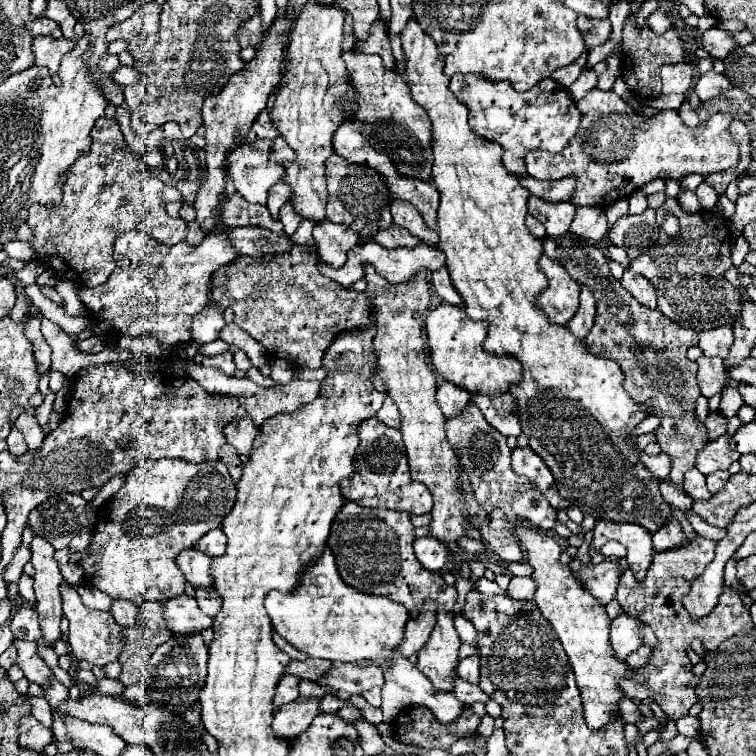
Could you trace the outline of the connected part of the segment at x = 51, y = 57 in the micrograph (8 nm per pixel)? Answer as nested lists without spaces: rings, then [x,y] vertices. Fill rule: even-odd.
[[[37,36],[33,38],[33,54],[37,66],[47,66],[55,85],[61,85],[58,70],[61,58],[73,48],[73,40],[67,38],[49,38],[49,36]]]

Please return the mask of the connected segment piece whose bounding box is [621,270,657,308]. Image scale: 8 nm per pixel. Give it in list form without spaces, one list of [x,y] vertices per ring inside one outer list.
[[[625,270],[623,278],[621,278],[621,284],[625,286],[625,290],[637,298],[643,306],[649,306],[649,308],[657,308],[657,298],[655,298],[655,288],[653,284],[645,278],[645,276],[639,276],[631,270]]]

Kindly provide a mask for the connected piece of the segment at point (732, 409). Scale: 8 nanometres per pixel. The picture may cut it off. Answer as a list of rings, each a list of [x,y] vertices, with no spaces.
[[[727,386],[727,388],[723,390],[723,400],[721,400],[721,406],[719,406],[719,408],[721,408],[721,412],[723,412],[725,418],[733,418],[743,404],[745,404],[745,402],[743,402],[743,398],[741,398],[741,394],[739,394],[737,388]]]

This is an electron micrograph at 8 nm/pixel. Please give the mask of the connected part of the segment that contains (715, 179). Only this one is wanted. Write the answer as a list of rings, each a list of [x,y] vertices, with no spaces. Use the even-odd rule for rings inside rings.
[[[725,170],[725,172],[717,172],[717,174],[707,174],[707,176],[705,176],[705,182],[707,182],[709,186],[713,186],[717,194],[725,194],[729,182],[733,182],[735,176],[737,176],[737,174],[735,174],[733,170]]]

